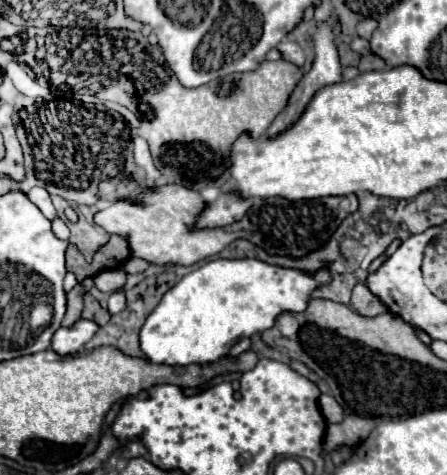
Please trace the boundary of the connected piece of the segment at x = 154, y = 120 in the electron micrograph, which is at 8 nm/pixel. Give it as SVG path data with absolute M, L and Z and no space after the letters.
M112 29L100 35L100 65L102 69L108 69L108 73L114 67L114 85L110 87L116 87L116 103L122 103L133 113L140 113L140 117L144 117L140 123L140 135L144 135L144 139L150 143L150 153L156 169L172 183L196 191L204 191L210 185L216 185L216 191L220 191L230 181L228 153L234 139L244 131L250 131L254 137L262 137L272 123L272 111L276 117L286 107L290 93L302 79L300 67L290 61L278 59L262 61L256 71L234 73L220 81L210 81L208 85L188 89L182 87L176 77L172 77L164 55L158 49L154 51L150 41L142 33L132 33L126 29Z

